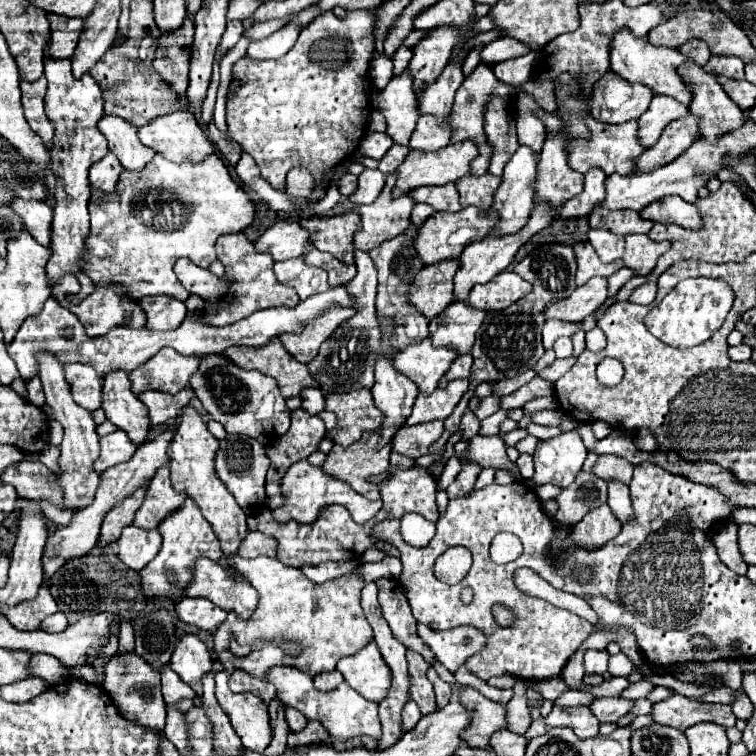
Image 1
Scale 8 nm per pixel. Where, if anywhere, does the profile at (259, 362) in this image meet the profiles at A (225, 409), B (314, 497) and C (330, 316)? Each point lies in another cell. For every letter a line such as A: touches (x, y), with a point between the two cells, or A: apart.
A: touches (255, 370)
B: apart
C: touches (289, 352)

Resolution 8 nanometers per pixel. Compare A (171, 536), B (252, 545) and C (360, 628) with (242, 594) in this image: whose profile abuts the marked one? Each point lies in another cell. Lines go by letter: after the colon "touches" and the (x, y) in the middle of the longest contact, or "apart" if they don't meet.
A: touches (194, 570)
B: apart
C: touches (257, 603)

